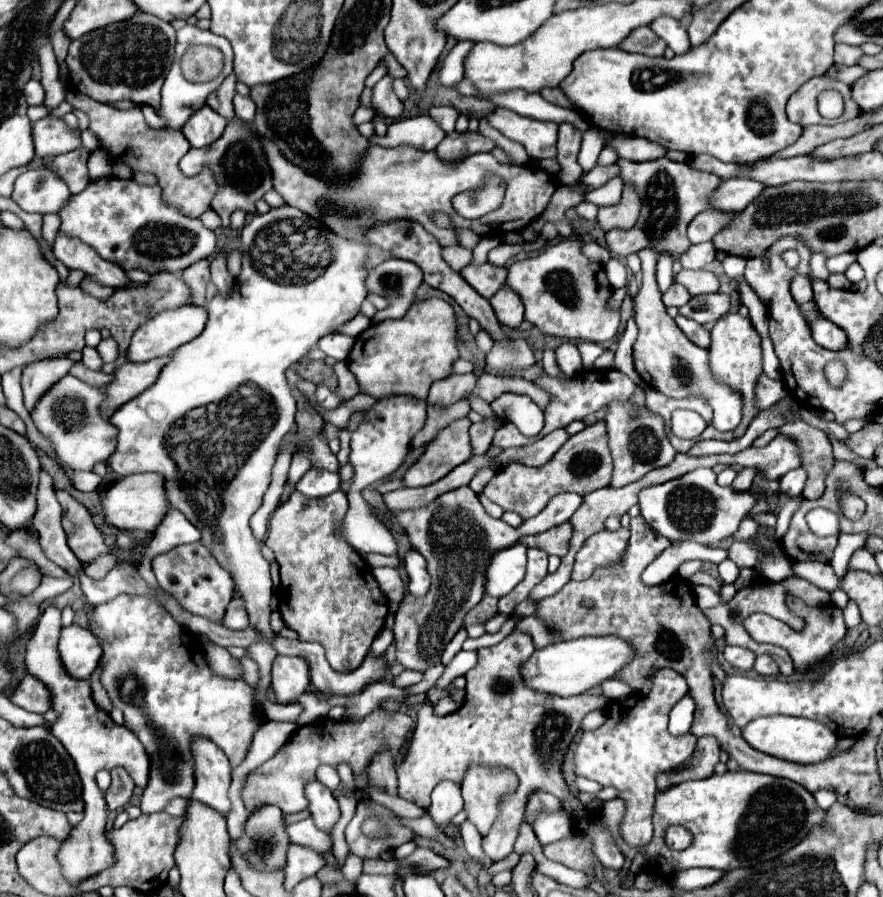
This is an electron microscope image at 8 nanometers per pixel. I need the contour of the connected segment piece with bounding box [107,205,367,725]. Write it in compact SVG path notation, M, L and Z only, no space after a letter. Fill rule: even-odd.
M289 205L273 207L265 215L255 213L241 231L241 243L243 271L227 299L217 293L207 303L209 319L203 333L175 349L157 381L145 389L145 393L127 401L111 415L109 421L121 431L117 451L109 457L107 465L123 477L145 471L163 475L169 505L179 509L201 531L201 543L211 551L219 565L231 573L235 591L245 601L249 627L257 629L261 635L261 639L251 643L245 651L247 657L259 665L255 717L259 719L259 725L263 725L267 723L263 711L263 701L267 701L265 691L269 689L271 665L277 657L277 651L271 649L275 633L269 625L273 585L269 577L269 563L259 551L259 545L249 529L249 519L261 507L261 499L269 489L271 469L279 445L295 427L295 397L285 371L305 357L323 335L333 333L333 329L359 313L367 295L367 269L363 267L367 247L359 241L335 237L329 229L323 229L319 221ZM267 271L277 271L277 279L271 279Z

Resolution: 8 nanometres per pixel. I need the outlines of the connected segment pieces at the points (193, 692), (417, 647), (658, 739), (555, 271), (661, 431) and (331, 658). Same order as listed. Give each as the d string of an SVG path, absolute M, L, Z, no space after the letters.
M115 597L109 603L93 607L89 629L99 639L103 649L103 655L99 659L99 681L109 697L113 697L113 705L123 711L125 727L129 727L139 737L151 759L149 785L145 787L139 805L141 813L149 815L155 811L163 811L163 807L175 797L191 797L195 779L193 761L189 753L189 739L193 735L203 735L217 743L229 757L231 767L237 767L245 759L247 747L253 739L253 733L257 731L257 723L253 721L253 689L241 679L217 677L207 667L205 659L197 661L193 645L185 641L185 629L177 625L175 619L161 605L155 605L155 601L147 597Z
M461 487L437 497L431 505L407 511L395 511L397 523L409 537L409 543L425 557L427 571L431 575L431 587L425 595L415 597L407 593L397 609L395 617L395 641L397 641L397 661L405 669L425 671L441 661L445 645L461 629L465 615L481 601L485 595L485 571L491 557L501 549L509 549L525 535L543 533L555 525L569 521L577 511L583 497L575 493L555 495L547 507L533 519L523 521L521 527L513 529L501 519L493 519L485 513L477 495L469 487Z
M657 669L655 675L651 677L651 691L647 695L639 695L633 693L629 697L623 699L613 699L609 701L607 709L605 709L605 723L595 729L595 731L583 731L581 739L577 743L575 749L575 773L581 777L587 777L591 781L597 781L601 787L615 787L617 789L617 797L625 801L625 815L623 821L619 825L621 837L627 845L643 849L651 837L653 837L653 825L651 825L651 813L653 813L653 801L655 801L655 793L657 793L657 785L655 785L655 775L681 767L693 753L697 737L691 735L671 735L667 731L667 723L669 723L669 711L673 709L673 705L687 693L687 683L685 679L671 671L671 669Z
M565 239L557 245L549 245L549 249L541 251L535 257L523 259L507 267L507 287L511 287L523 301L525 319L531 321L541 333L557 335L563 339L581 339L581 341L595 341L603 343L617 335L619 329L619 311L605 309L605 303L611 295L611 285L607 283L607 276L603 265L595 265L581 253L581 243L577 239Z
M631 399L627 401L613 401L611 405L605 407L605 423L607 423L607 433L609 433L609 447L615 463L613 471L613 481L611 487L623 487L627 483L639 481L645 473L669 465L677 451L667 439L665 431L665 421L657 413L649 411L643 405L633 403Z
M293 491L269 521L265 545L281 565L281 585L277 589L279 613L301 641L323 645L329 665L347 673L357 669L389 613L387 597L371 577L371 565L343 539L335 535L337 523L347 511L347 495L335 491L327 497L311 499Z

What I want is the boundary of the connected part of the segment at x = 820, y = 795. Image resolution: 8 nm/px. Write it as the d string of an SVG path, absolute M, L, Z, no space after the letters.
M817 791L817 793L815 793L817 805L819 805L821 809L825 809L825 811L835 803L835 799L837 799L837 795L835 795L833 791Z

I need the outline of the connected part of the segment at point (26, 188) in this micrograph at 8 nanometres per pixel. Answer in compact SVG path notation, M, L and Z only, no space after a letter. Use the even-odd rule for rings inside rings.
M47 167L25 171L15 181L15 191L11 199L27 213L57 213L69 197L67 185L57 179Z

